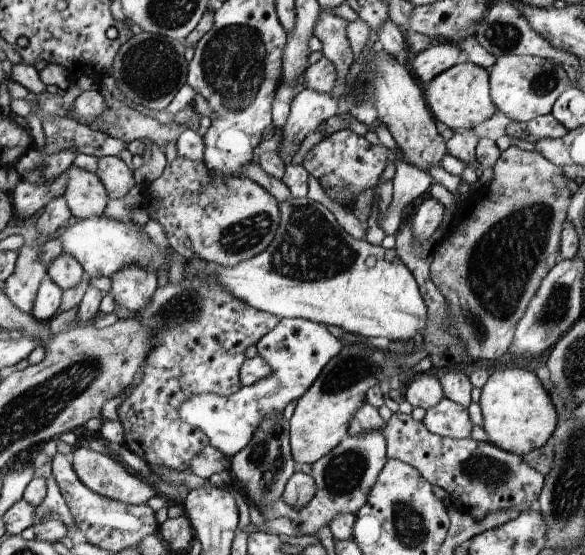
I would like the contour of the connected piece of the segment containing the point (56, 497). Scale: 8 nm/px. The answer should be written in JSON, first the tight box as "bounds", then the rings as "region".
{"bounds":[33,474,78,534],"region":[[[52,474],[45,481],[47,484],[47,494],[42,504],[35,508],[33,523],[38,525],[48,512],[54,511],[61,517],[60,520],[68,528],[69,534],[75,533],[78,531],[78,528],[75,527],[74,516],[72,516],[68,509],[68,504],[64,501],[64,496],[60,492],[60,486],[58,486],[56,478]]]}

